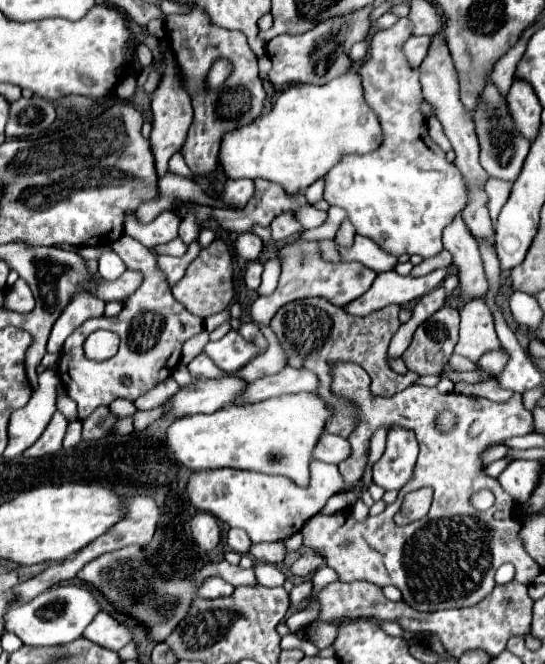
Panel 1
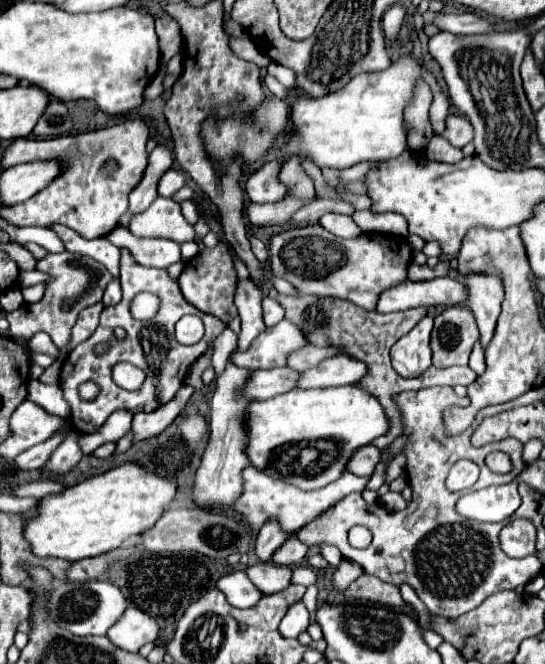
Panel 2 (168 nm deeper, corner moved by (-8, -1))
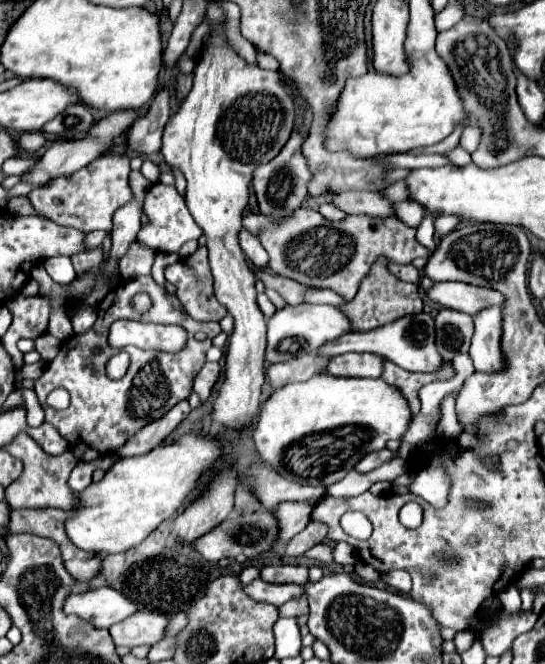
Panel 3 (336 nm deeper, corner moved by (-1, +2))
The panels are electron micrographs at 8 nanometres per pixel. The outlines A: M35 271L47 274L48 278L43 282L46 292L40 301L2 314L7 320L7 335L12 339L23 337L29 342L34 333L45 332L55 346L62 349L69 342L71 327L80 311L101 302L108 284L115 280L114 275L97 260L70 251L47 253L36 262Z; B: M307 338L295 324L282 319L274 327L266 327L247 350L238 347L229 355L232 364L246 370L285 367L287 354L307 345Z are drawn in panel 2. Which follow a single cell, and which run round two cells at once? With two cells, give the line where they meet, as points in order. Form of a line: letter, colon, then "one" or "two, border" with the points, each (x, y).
A: one
B: one

